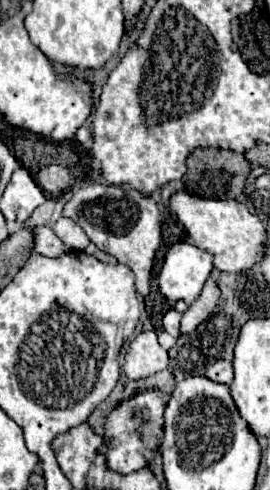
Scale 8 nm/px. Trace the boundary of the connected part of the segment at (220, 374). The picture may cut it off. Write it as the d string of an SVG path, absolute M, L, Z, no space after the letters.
M218 360L212 366L208 366L206 370L206 378L210 378L212 382L220 382L220 384L230 384L234 378L234 370L232 370L232 362L228 360Z

